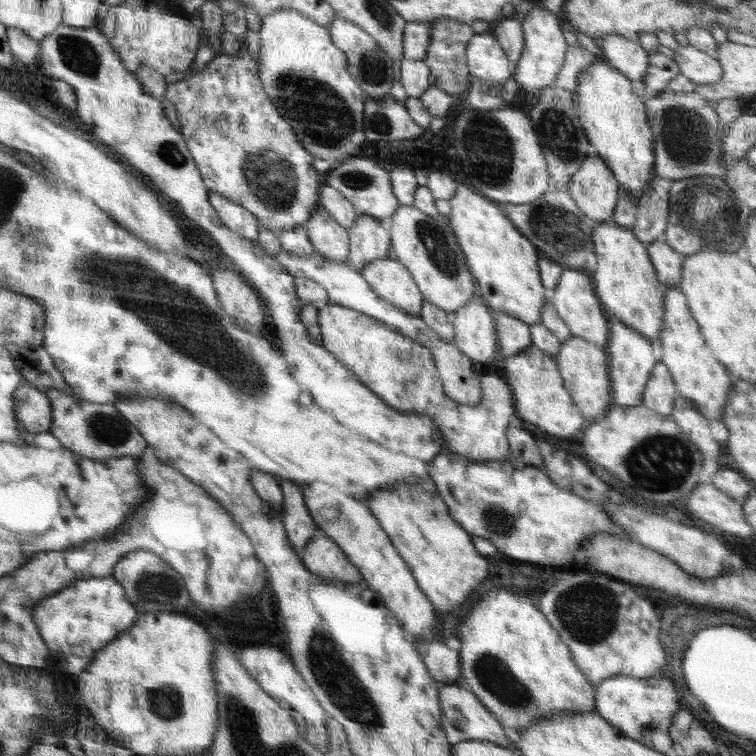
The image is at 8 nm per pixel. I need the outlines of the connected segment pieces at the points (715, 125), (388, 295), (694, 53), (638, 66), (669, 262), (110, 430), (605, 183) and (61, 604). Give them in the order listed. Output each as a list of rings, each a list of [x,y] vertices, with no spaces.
[[[666,88],[645,100],[644,109],[654,137],[656,175],[674,181],[692,176],[725,178],[728,165],[722,153],[723,126],[714,108],[716,104],[704,100],[696,91],[676,92]]]
[[[388,257],[374,260],[362,268],[361,275],[383,300],[410,315],[420,316],[425,299],[401,262]]]
[[[678,44],[673,59],[680,69],[680,74],[695,84],[712,84],[722,78],[720,62],[690,44]]]
[[[610,34],[600,42],[600,49],[606,60],[620,74],[644,83],[644,76],[648,70],[648,51],[639,42],[626,40],[618,34]]]
[[[662,238],[648,244],[647,251],[661,284],[668,289],[679,290],[685,256],[676,252]]]
[[[48,388],[45,394],[52,405],[53,424],[49,432],[58,438],[62,447],[92,459],[142,456],[143,450],[147,447],[146,440],[126,417],[120,415],[114,403],[98,404],[83,399],[74,402],[70,396],[58,392],[56,388]]]
[[[586,156],[580,170],[571,178],[568,193],[584,216],[598,223],[612,218],[616,202],[618,202],[618,190],[620,190],[620,184],[614,178],[610,168],[606,166],[606,162],[599,156]]]
[[[88,576],[76,579],[56,594],[36,602],[32,618],[40,636],[48,645],[52,666],[68,675],[76,675],[90,666],[100,648],[116,640],[118,634],[132,628],[140,613],[124,597],[124,587],[112,576]]]

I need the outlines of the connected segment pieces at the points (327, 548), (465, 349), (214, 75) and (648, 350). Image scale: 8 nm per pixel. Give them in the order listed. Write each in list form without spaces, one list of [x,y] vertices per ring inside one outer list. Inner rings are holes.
[[[326,534],[310,539],[300,557],[304,567],[313,575],[362,584],[363,578],[358,568],[350,563],[336,541]]]
[[[478,295],[452,314],[455,338],[453,343],[473,362],[492,362],[499,342],[495,334],[495,319]]]
[[[245,38],[239,39],[234,56],[220,54],[212,58],[201,72],[170,83],[165,93],[176,108],[181,134],[211,192],[237,202],[257,216],[258,226],[268,230],[279,232],[304,225],[319,207],[320,173],[312,166],[315,157],[298,142],[292,126],[264,91]]]
[[[604,310],[604,317],[609,322],[610,330],[610,340],[605,349],[608,352],[613,404],[622,407],[638,406],[642,403],[644,388],[650,378],[652,368],[657,363],[652,344],[646,336],[642,336],[634,328],[626,326],[624,322],[620,322],[610,315],[608,310]]]

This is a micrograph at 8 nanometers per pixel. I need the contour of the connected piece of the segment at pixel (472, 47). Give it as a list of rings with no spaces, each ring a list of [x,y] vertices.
[[[475,33],[466,47],[467,67],[472,78],[492,94],[499,95],[513,74],[507,53],[492,34]]]

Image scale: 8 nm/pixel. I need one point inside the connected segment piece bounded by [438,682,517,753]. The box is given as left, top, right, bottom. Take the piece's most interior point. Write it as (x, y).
(464, 717)

